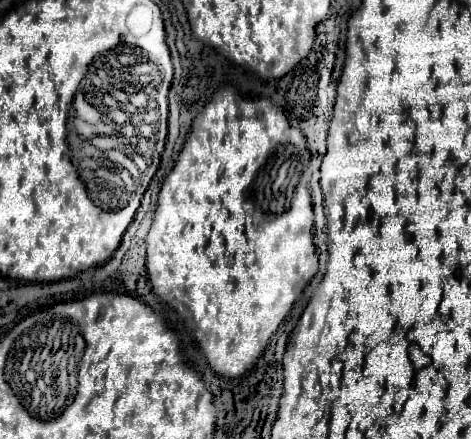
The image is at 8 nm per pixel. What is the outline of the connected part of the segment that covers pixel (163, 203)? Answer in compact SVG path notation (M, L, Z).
M232 86L222 88L214 94L214 98L206 104L202 114L192 124L192 130L188 134L188 140L184 148L178 154L178 160L170 174L164 178L164 186L158 194L158 208L154 214L154 224L148 232L148 246L146 246L146 272L148 280L152 282L152 290L168 304L172 306L178 316L182 318L184 326L194 332L208 364L212 370L224 378L240 378L248 372L252 372L258 364L258 358L264 354L270 338L278 330L280 322L286 318L290 308L294 306L296 298L302 294L302 290L308 286L308 282L318 272L318 256L312 242L312 222L314 222L314 210L312 210L312 196L310 196L310 152L306 148L306 140L302 132L294 126L290 126L288 118L280 108L276 108L270 100L244 100Z

